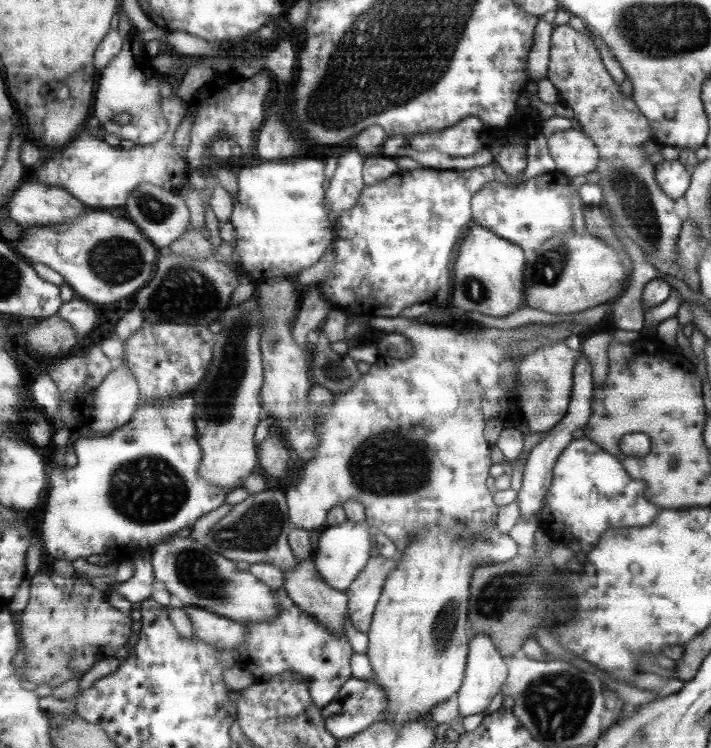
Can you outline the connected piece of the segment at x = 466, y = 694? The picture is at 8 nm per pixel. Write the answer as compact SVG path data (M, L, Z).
M477 634L472 638L470 653L468 653L468 678L464 678L464 690L457 694L459 716L472 716L486 712L492 699L501 692L508 676L504 657L496 650L494 642L487 634Z

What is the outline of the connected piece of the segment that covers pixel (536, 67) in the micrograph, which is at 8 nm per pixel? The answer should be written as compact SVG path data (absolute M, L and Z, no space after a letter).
M539 18L539 24L535 27L535 44L532 45L531 53L528 55L527 71L532 80L547 78L548 62L550 62L550 35L556 26L548 24L546 20Z

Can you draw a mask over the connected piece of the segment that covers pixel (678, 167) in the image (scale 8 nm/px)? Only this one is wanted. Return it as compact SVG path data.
M663 161L655 166L656 181L671 198L678 199L685 196L690 188L691 175L682 163L677 161Z

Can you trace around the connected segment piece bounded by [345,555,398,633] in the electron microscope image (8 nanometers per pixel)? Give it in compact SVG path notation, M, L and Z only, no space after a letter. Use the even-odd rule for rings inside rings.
M371 556L364 570L345 590L348 599L347 614L360 632L368 633L371 629L371 622L374 620L375 608L383 592L383 586L396 565L398 565L397 558Z

